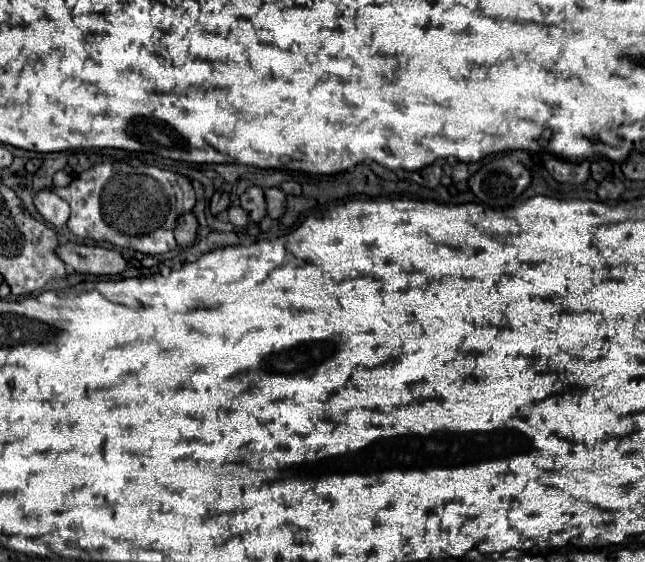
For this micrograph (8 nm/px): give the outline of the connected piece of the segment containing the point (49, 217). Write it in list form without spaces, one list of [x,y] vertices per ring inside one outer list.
[[[41,190],[35,194],[33,204],[35,204],[37,212],[45,218],[45,222],[49,222],[53,226],[65,226],[65,222],[69,218],[69,204],[65,200],[61,200],[57,194],[53,194],[49,190]]]

